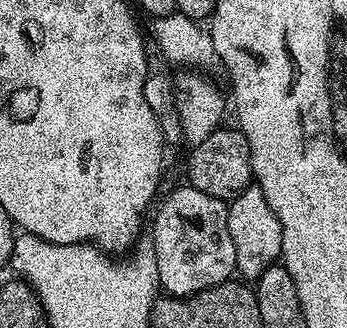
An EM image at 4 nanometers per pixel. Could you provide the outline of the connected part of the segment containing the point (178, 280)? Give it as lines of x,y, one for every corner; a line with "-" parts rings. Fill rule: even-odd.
181,185
162,204
157,204
154,215
154,240
152,246
156,257
158,282
161,290
167,295
181,297
195,295
201,291
212,289
216,285
227,282
236,271
236,249
232,245
232,237
228,233
227,204
208,193
200,193
200,189
189,185

